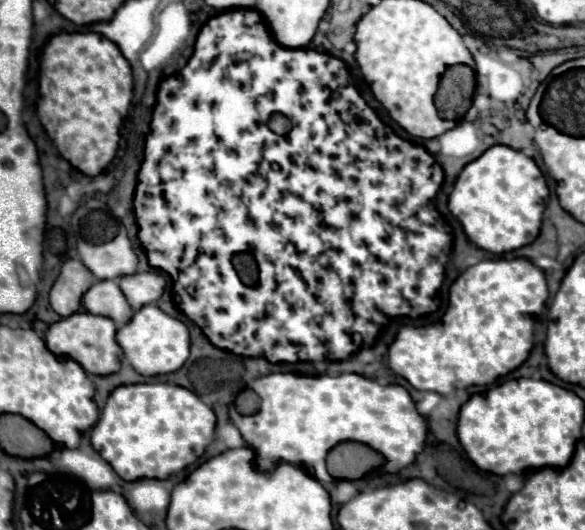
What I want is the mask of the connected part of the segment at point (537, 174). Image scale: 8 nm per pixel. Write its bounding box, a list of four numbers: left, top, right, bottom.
[448,144,548,254]

